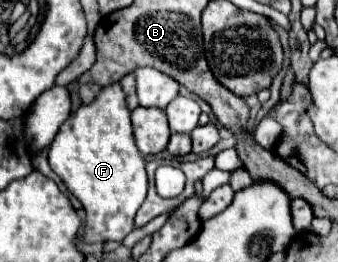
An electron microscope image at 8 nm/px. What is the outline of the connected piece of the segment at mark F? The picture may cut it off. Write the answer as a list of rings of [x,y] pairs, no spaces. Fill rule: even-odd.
[[[119,83],[103,87],[93,103],[81,105],[69,115],[49,147],[49,163],[83,203],[87,213],[85,239],[89,243],[123,241],[135,229],[133,217],[147,195],[147,171],[131,133],[131,111]]]

